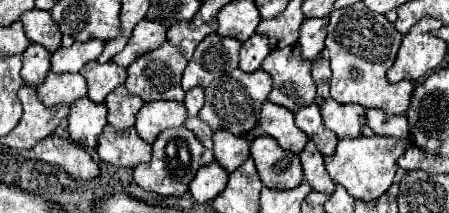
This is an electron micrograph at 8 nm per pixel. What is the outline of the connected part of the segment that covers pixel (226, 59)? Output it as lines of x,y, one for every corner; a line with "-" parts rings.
216,33
208,35
194,51
188,67
182,75
182,89
190,91
192,87
208,87
214,79
230,73
238,67
238,49
240,41
230,37
220,37

